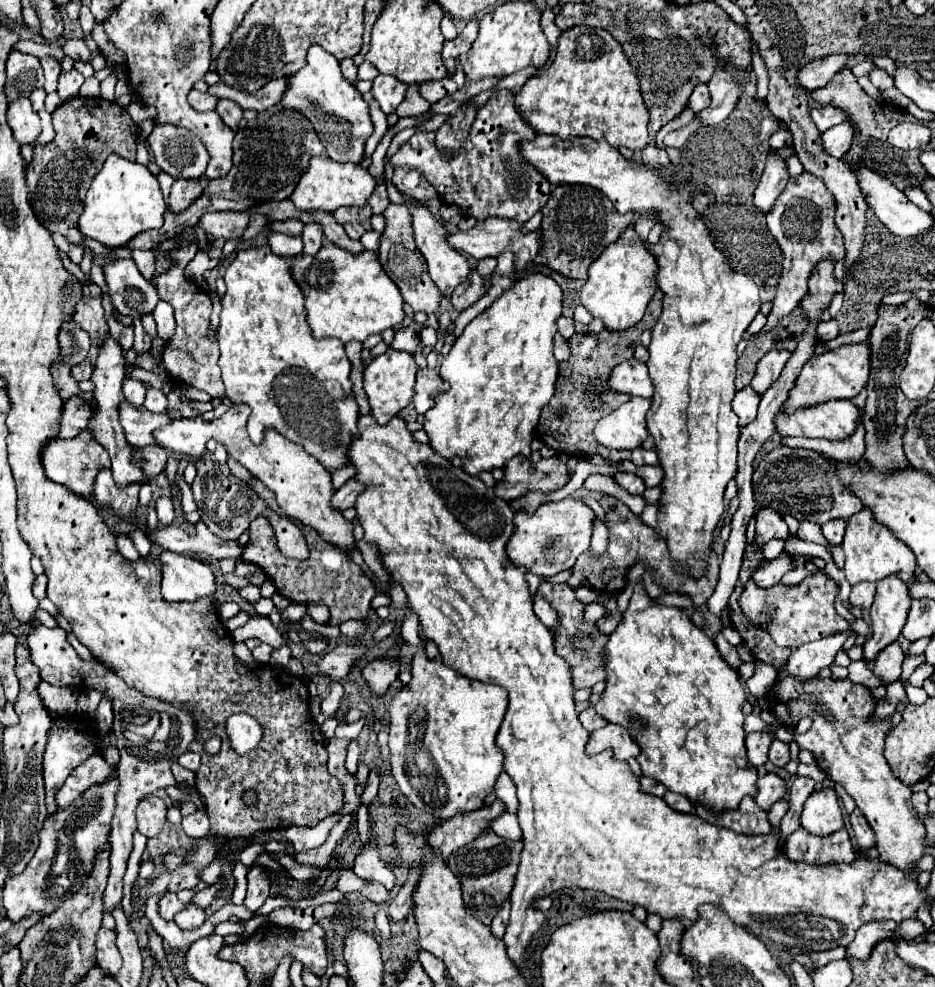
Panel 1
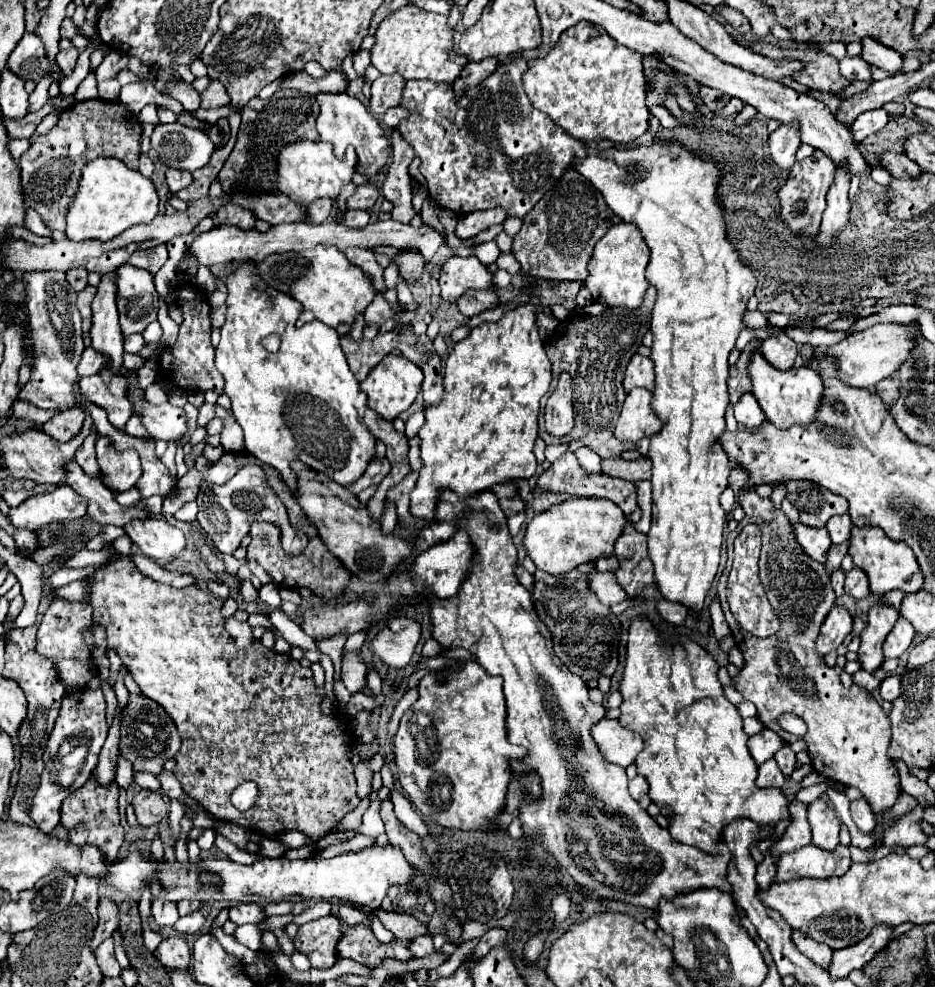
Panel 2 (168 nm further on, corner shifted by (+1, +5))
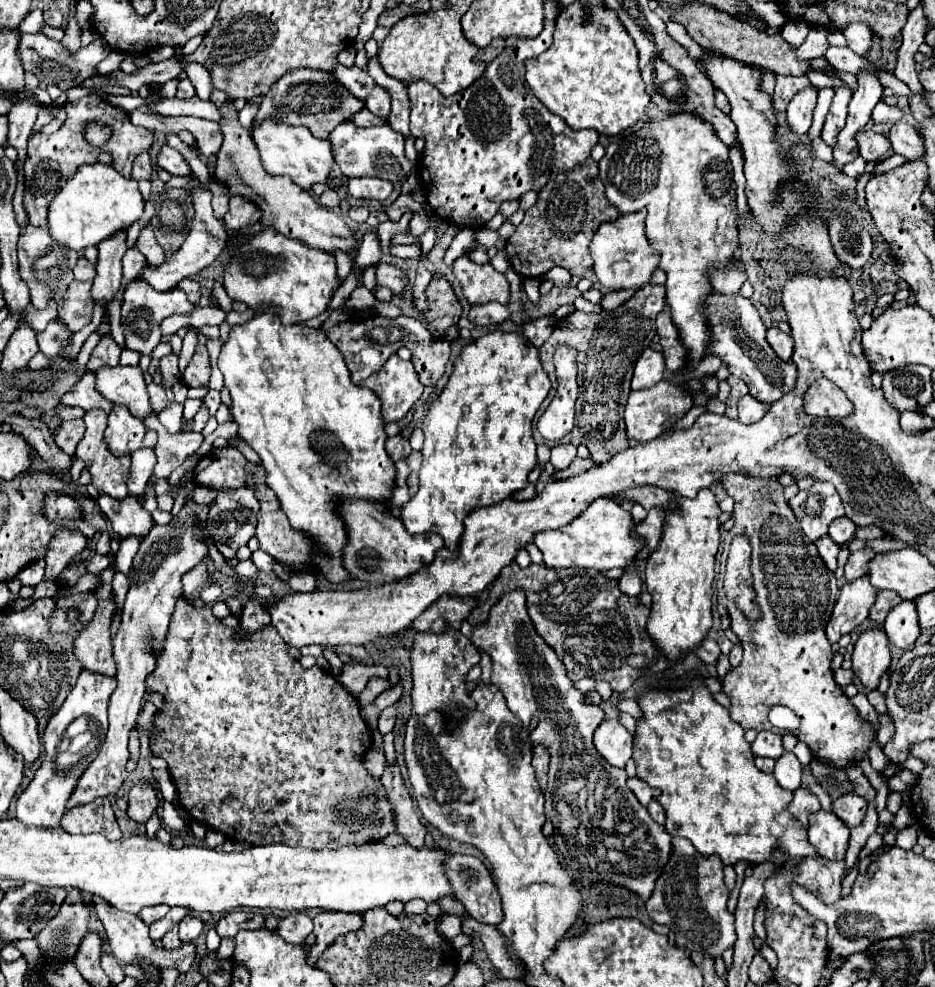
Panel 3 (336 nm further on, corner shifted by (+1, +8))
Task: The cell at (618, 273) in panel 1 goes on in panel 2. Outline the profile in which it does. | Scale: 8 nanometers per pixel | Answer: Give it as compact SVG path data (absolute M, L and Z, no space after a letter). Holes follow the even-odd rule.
M618 223L610 227L610 231L596 243L592 261L588 263L590 275L586 277L584 285L592 293L592 301L606 303L608 307L638 309L648 289L648 281L644 277L648 259L650 259L650 249L646 249L640 231L634 225Z

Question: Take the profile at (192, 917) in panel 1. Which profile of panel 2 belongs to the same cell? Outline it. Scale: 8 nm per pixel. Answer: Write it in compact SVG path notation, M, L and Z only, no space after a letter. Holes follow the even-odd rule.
M194 911L194 913L190 913L190 915L184 915L184 917L180 917L178 921L176 921L176 925L174 925L174 929L178 931L178 933L196 933L196 931L200 931L200 927L204 925L204 915L200 913L200 911Z

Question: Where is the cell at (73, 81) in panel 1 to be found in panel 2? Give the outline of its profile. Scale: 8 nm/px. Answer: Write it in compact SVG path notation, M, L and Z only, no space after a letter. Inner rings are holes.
M70 49L70 51L60 51L56 55L56 63L58 63L58 69L60 69L60 77L70 77L72 71L74 71L74 65L76 65L76 59L78 59L78 49Z

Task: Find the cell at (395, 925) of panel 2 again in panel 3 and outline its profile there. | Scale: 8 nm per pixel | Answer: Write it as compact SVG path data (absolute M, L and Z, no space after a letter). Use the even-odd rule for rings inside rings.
M440 916L438 918L438 932L444 936L444 938L454 938L462 932L462 916Z

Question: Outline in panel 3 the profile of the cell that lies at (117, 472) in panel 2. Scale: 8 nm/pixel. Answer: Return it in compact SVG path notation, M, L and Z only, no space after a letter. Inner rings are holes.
M114 406L114 410L108 414L106 442L116 456L138 450L142 446L144 432L144 422L140 418L134 418L126 406Z

